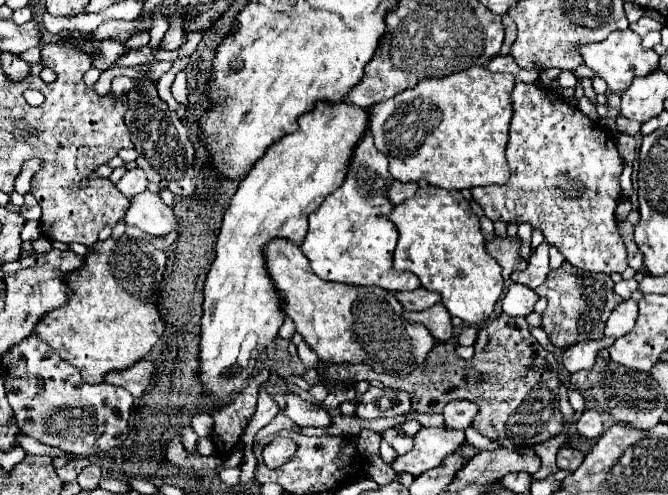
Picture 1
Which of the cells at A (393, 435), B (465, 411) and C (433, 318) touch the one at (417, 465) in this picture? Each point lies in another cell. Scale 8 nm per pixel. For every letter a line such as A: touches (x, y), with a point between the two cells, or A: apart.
A: touches (409, 450)
B: touches (455, 428)
C: apart

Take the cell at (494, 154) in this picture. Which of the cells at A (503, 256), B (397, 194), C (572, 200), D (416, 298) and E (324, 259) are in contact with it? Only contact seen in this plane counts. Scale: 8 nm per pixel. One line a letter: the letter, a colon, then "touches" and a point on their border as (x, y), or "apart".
A: apart
B: touches (406, 181)
C: touches (505, 148)
D: apart
E: touches (383, 155)

